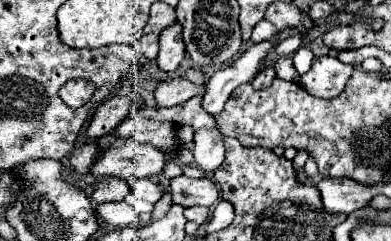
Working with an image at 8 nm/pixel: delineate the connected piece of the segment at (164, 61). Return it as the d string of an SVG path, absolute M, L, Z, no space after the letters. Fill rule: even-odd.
M178 22L166 26L160 34L160 54L158 54L158 66L164 72L174 72L182 58L186 54L184 40L182 40L182 26Z

